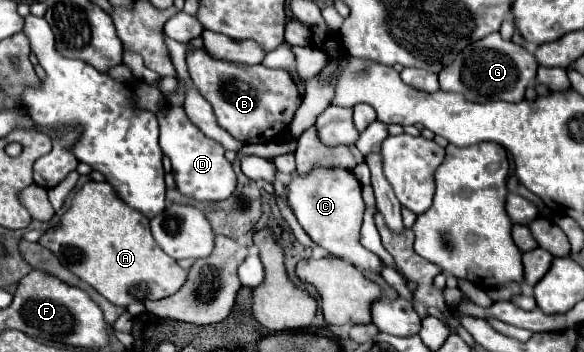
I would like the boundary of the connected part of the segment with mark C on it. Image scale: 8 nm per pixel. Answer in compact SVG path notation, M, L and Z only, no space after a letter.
M315 168L307 176L293 174L293 180L287 186L287 202L293 214L297 216L297 222L303 226L303 230L315 244L323 246L333 256L351 262L360 270L371 270L371 264L377 264L373 270L379 272L379 256L375 256L359 244L359 228L363 222L365 204L361 200L361 184L353 178L351 172L341 168Z

